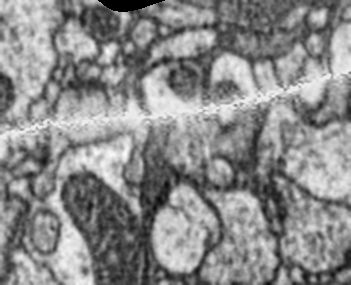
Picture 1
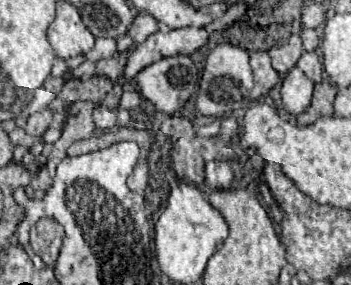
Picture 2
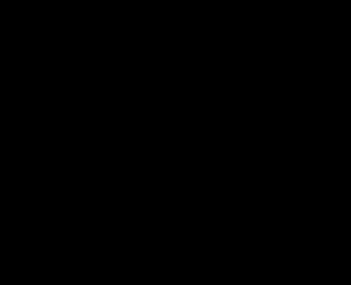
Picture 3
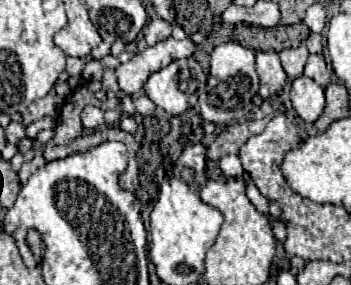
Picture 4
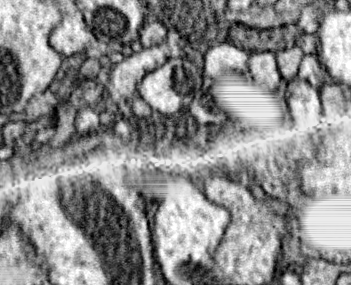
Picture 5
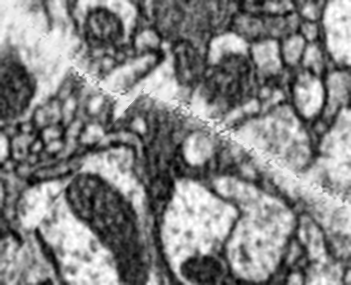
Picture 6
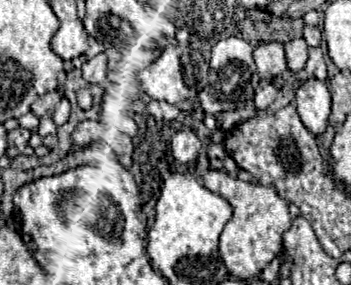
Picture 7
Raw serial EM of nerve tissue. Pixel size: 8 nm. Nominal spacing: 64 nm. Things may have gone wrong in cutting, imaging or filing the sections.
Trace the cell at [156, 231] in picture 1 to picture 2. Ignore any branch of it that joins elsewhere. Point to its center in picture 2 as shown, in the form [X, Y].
[191, 230]

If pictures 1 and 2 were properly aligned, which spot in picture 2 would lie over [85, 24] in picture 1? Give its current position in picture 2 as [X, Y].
[82, 19]

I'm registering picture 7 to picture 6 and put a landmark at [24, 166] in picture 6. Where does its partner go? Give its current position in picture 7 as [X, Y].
[20, 161]

